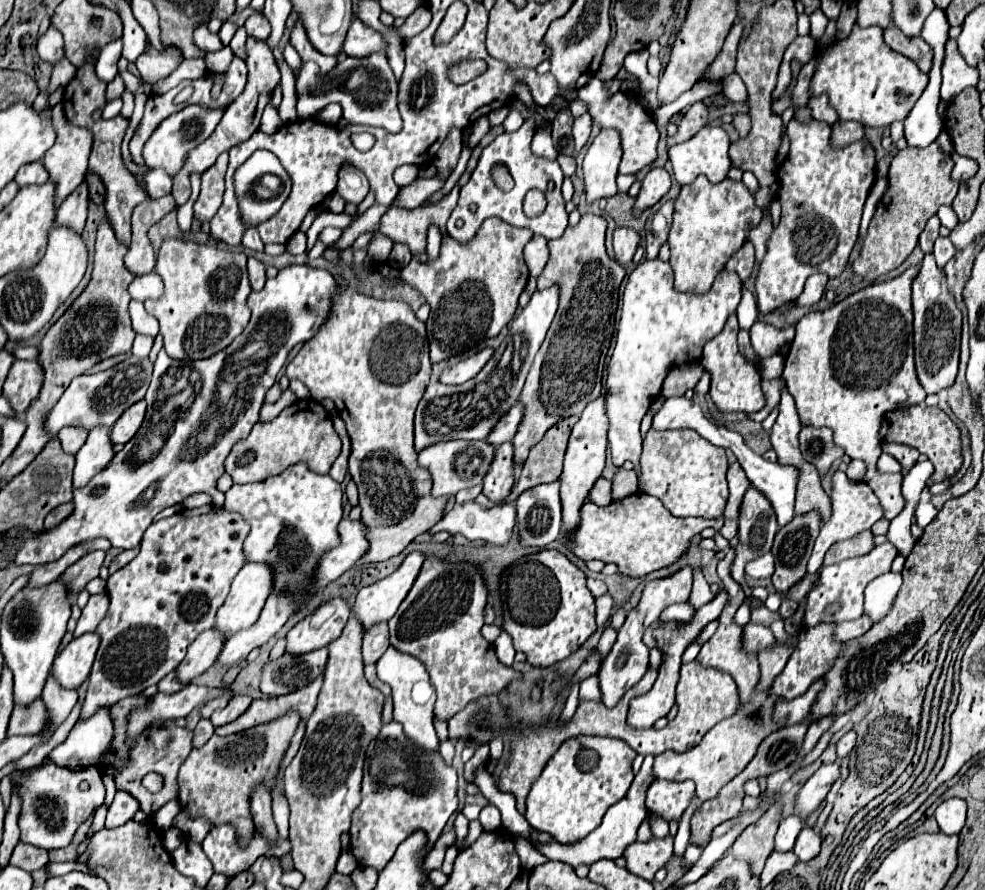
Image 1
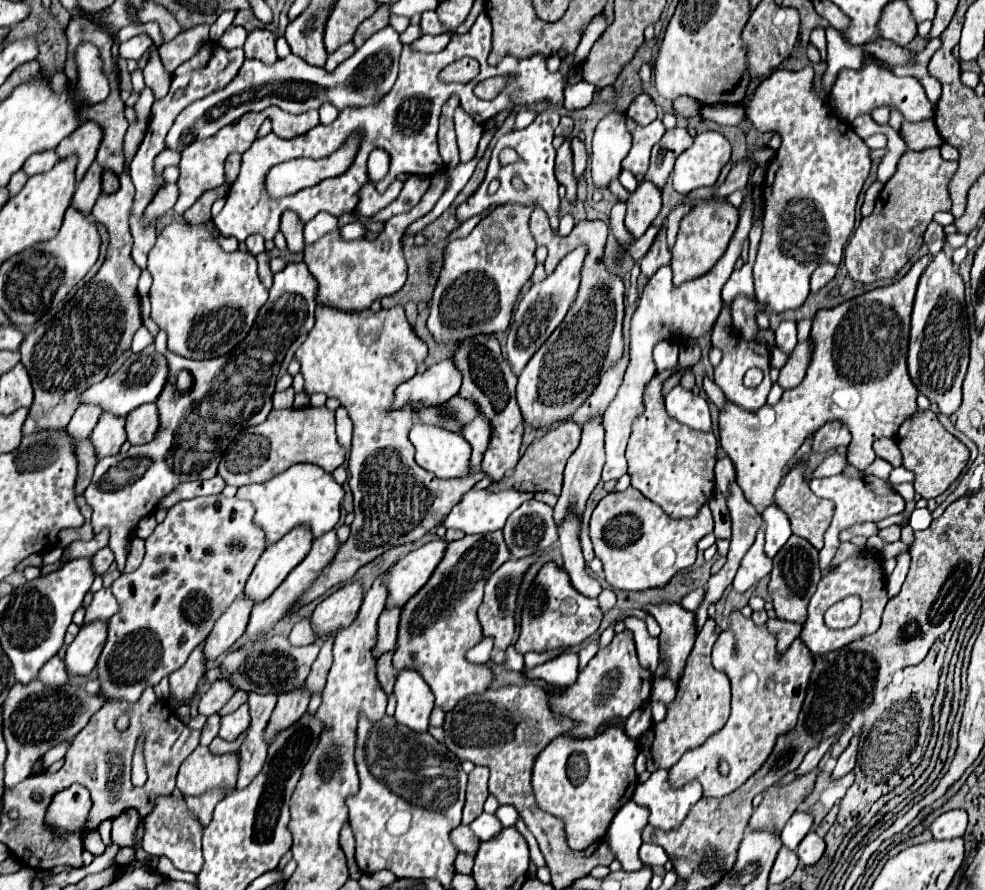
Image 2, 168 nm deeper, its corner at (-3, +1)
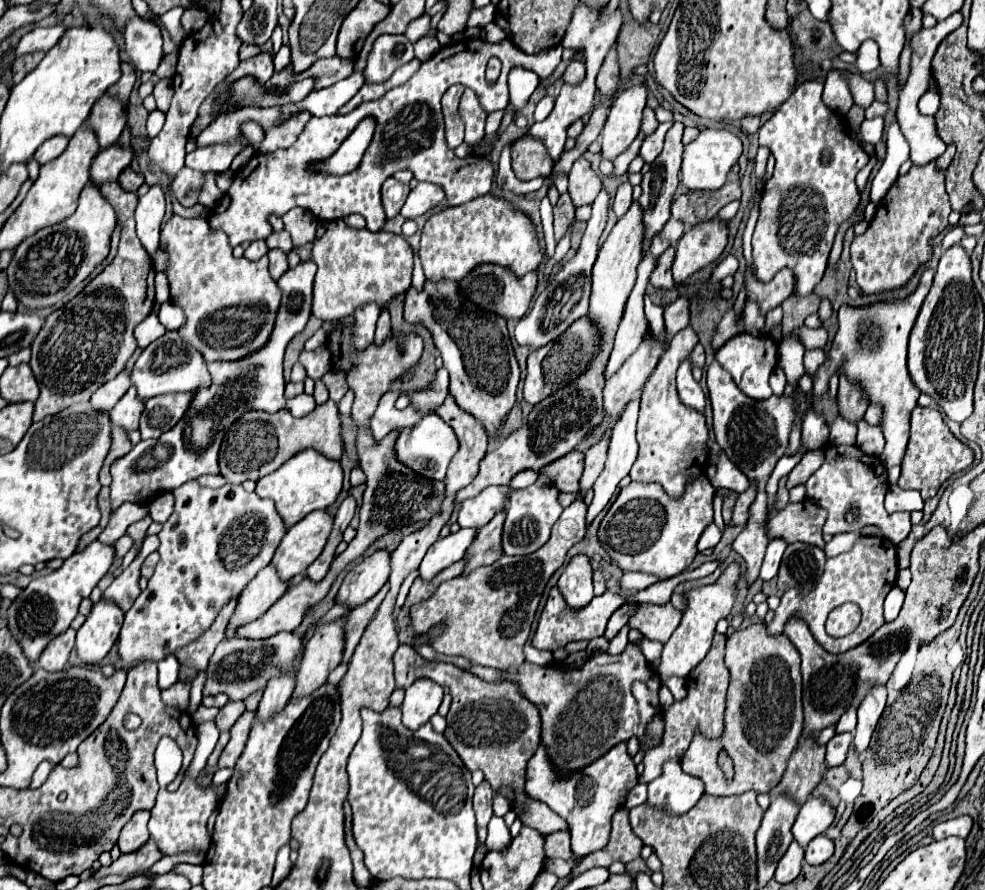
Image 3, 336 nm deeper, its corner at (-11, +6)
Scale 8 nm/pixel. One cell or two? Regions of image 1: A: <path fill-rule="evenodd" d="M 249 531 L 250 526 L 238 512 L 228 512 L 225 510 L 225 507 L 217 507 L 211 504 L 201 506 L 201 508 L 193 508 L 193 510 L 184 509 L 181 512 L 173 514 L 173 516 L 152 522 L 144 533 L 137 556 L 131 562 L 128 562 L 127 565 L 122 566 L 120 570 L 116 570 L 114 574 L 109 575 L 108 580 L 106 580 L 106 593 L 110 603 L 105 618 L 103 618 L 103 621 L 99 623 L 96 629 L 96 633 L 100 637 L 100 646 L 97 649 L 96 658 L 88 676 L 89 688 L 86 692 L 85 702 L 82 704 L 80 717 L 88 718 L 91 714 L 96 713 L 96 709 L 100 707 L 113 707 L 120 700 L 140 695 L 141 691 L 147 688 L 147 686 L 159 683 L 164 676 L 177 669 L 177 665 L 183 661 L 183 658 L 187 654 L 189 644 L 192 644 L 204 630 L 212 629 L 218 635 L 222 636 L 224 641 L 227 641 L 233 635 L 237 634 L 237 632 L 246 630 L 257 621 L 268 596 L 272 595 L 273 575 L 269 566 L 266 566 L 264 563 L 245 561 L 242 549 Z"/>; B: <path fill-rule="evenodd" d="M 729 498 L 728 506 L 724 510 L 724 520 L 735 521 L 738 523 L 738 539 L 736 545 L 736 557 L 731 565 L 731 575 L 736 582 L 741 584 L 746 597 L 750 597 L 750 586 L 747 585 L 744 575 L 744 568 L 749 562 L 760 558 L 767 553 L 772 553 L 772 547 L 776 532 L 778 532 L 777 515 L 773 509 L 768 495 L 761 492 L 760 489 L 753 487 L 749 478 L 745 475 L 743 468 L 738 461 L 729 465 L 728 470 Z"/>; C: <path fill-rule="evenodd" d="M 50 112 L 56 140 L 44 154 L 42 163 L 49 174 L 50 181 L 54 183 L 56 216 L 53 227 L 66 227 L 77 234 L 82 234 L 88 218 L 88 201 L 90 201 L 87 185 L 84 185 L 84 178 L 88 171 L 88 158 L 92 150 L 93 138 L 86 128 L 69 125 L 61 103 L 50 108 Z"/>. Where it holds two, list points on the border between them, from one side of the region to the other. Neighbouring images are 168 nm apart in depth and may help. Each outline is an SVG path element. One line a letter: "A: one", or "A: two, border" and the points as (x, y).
A: two, border (246, 562), (232, 579), (225, 599), (216, 610), (212, 628)
B: two, border (751, 485), (742, 497), (738, 522)
C: two, border (83, 183), (69, 195), (56, 209)

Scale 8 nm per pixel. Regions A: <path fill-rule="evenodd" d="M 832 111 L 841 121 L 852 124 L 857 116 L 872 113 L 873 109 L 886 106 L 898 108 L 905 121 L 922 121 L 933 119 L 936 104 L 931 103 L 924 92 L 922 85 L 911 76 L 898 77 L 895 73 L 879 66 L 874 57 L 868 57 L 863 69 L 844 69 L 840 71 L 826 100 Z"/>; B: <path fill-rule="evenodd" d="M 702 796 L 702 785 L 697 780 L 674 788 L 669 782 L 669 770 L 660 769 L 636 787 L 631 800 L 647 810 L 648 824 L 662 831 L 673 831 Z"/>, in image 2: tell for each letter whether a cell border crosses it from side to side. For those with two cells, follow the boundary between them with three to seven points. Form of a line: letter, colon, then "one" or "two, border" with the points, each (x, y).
A: one
B: one

